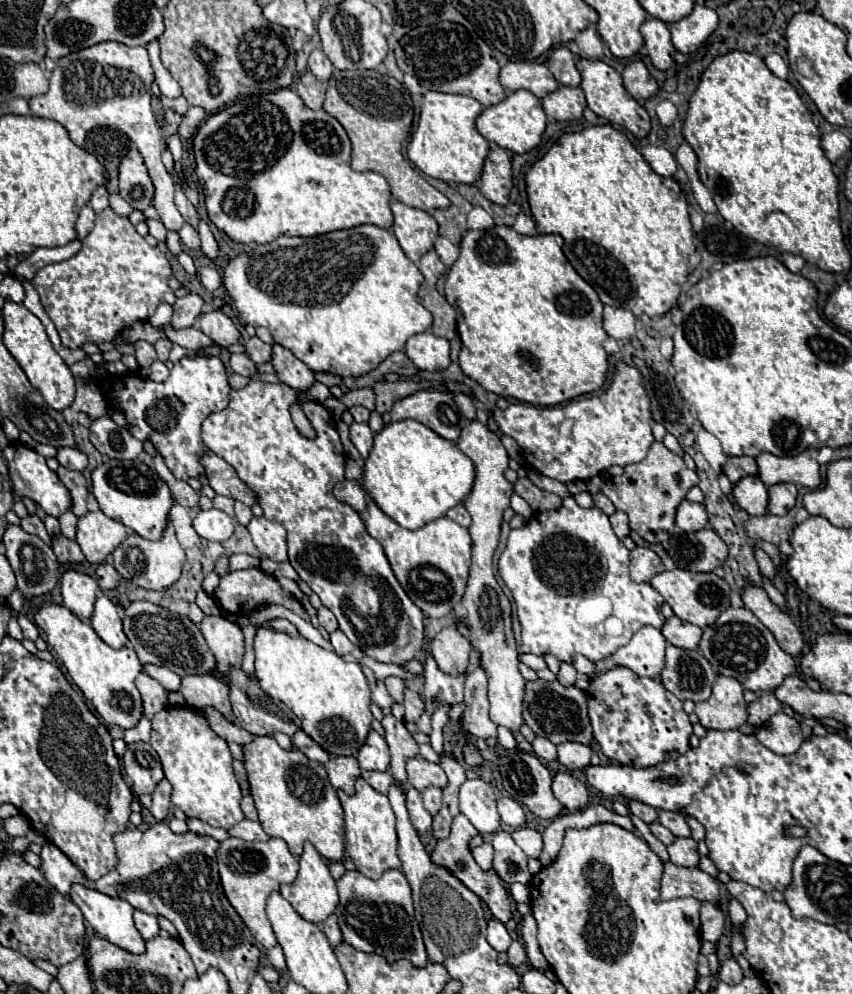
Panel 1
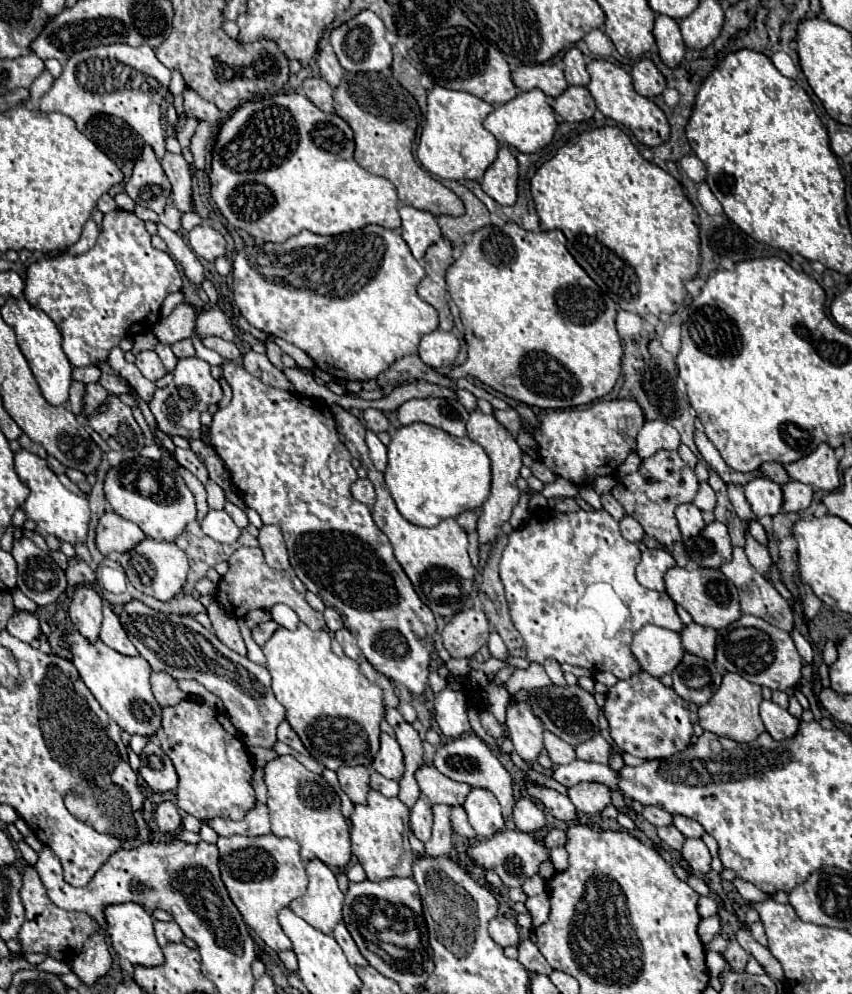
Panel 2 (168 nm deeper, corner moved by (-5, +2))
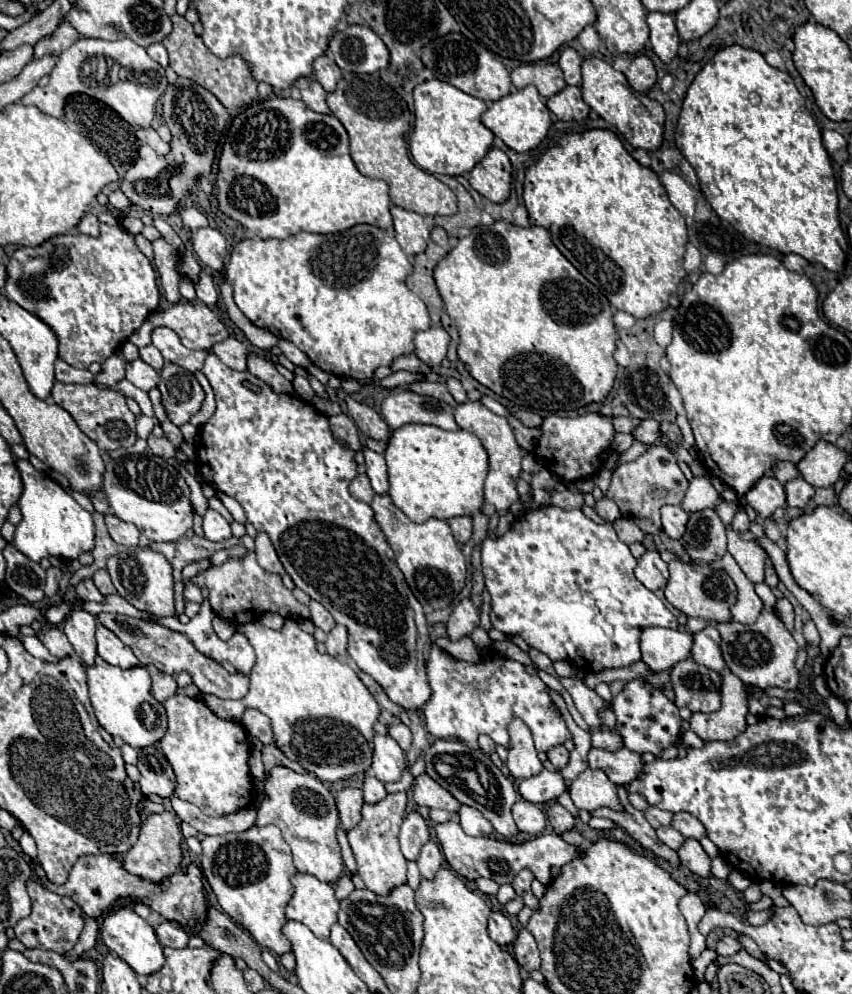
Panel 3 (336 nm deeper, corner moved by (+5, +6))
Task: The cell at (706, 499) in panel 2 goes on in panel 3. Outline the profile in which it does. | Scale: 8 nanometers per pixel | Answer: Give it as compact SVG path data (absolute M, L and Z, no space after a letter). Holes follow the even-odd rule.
M699 476L699 478L691 480L681 508L685 512L697 512L697 510L705 510L705 508L715 508L717 500L719 500L719 494L713 488L711 480L707 476Z

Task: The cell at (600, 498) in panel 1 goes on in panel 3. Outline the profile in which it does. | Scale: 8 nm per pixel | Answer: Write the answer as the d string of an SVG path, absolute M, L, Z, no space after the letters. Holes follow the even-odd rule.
M603 496L601 500L597 500L595 512L597 512L605 522L615 522L615 520L619 520L619 518L621 518L621 512L619 512L617 504L615 504L613 500L605 498L605 496Z

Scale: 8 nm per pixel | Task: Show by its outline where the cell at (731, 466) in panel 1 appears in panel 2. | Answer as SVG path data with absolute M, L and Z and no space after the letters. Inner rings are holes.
M777 462L763 464L763 468L759 468L759 472L761 472L765 478L769 478L769 480L773 480L773 482L777 482L777 484L785 484L785 482L789 482L787 472L783 470L783 464L777 464Z

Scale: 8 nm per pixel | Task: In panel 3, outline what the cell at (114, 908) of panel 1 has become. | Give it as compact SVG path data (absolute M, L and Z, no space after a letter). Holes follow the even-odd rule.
M131 908L107 914L107 918L103 920L103 926L101 926L101 936L103 936L103 942L107 944L107 948L111 952L115 952L119 958L123 958L141 978L151 976L153 972L159 972L165 964L163 946L159 944L155 930L143 918L139 918Z

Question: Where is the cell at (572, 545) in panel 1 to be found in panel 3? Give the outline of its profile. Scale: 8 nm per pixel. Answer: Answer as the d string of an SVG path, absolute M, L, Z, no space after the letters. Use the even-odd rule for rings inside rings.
M545 506L539 508L537 512L525 512L509 530L505 536L501 536L499 540L491 540L487 538L481 544L481 558L483 558L483 574L485 574L485 586L491 592L493 598L493 606L491 606L491 624L493 628L505 632L507 636L521 636L531 648L547 654L553 662L555 660L565 660L569 664L575 664L579 668L585 668L587 672L599 672L605 668L623 668L629 664L635 664L641 660L641 650L639 650L639 636L643 632L643 628L649 626L663 626L663 628L677 628L677 618L665 608L665 604L651 592L647 590L633 574L637 560L633 558L631 550L627 544L623 544L613 526L607 524L597 524L591 518L587 518L581 510L565 510L565 508L557 508L557 506Z

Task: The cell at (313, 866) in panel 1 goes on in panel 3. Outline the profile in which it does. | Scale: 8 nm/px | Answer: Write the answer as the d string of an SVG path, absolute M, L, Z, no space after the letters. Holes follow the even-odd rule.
M295 874L291 878L291 884L295 892L287 904L287 918L305 924L317 938L329 938L329 928L337 922L337 908L339 908L333 888L325 882L319 882L311 874Z

